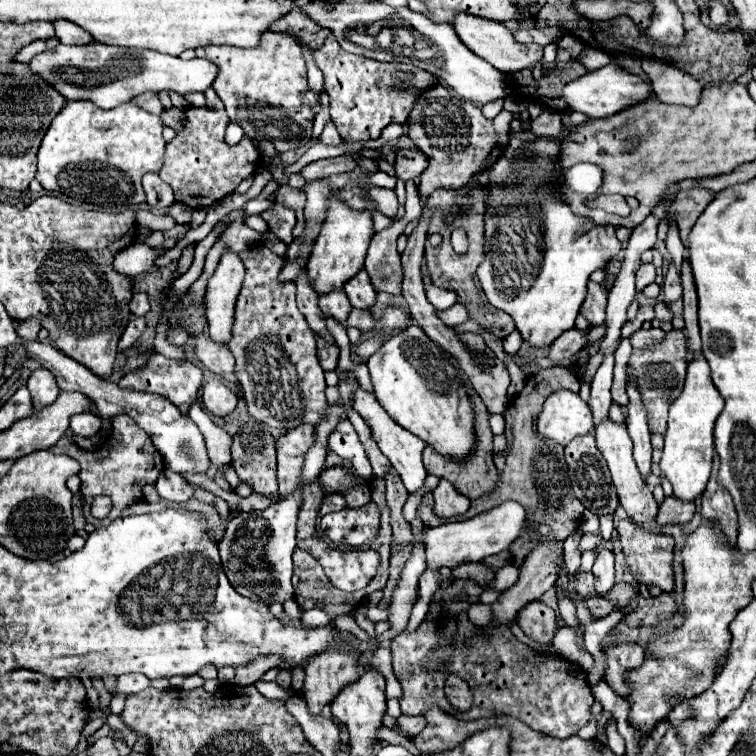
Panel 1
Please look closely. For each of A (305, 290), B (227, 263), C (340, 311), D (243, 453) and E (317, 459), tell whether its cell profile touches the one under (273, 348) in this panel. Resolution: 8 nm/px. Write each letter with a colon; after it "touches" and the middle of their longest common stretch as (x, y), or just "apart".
A: touches (301, 311)
B: touches (237, 296)
C: apart
D: touches (261, 423)
E: touches (323, 417)

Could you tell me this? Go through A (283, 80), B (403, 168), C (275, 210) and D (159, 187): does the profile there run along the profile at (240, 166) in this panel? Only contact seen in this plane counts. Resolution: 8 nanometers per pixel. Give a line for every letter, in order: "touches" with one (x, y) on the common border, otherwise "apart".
A: touches (227, 115)
B: apart
C: apart
D: touches (168, 184)

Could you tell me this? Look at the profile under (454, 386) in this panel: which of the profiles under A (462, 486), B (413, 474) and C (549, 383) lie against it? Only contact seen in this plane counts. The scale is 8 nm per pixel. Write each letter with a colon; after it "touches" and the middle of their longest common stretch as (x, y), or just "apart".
A: touches (475, 435)
B: touches (395, 421)
C: apart

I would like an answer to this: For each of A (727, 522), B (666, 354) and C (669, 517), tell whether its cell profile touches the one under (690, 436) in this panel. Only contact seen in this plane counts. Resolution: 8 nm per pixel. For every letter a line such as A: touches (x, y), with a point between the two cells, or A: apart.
A: touches (709, 476)
B: touches (677, 396)
C: touches (680, 499)

